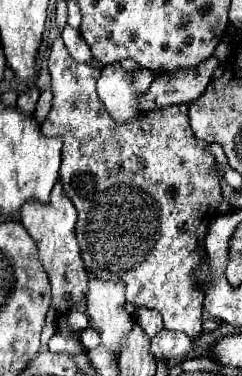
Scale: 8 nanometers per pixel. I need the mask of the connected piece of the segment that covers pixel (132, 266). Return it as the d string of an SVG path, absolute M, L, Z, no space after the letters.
M58 37L52 43L50 49L50 59L48 59L48 71L52 75L52 109L46 117L46 121L42 123L42 133L46 137L52 135L60 135L64 139L64 147L62 147L62 185L64 185L64 193L72 199L76 211L78 211L78 223L76 223L76 237L78 237L78 245L82 251L82 259L88 271L92 271L94 275L98 275L100 279L106 281L124 281L126 285L126 299L130 303L134 303L136 307L144 305L150 309L158 309L162 319L164 319L164 327L170 331L182 331L188 337L196 337L202 333L202 299L204 293L200 289L198 277L196 277L196 269L200 267L200 263L206 259L206 249L204 249L204 237L208 231L208 225L214 221L214 215L218 213L218 205L222 201L222 191L220 191L220 183L218 177L214 173L214 153L208 149L210 145L196 139L190 123L188 123L188 105L170 105L164 107L160 111L154 113L146 113L136 121L130 123L118 123L112 121L112 117L108 115L108 111L104 109L104 105L100 103L98 95L96 95L96 81L100 77L100 67L92 65L92 63L78 63L76 59L70 57L62 37Z

